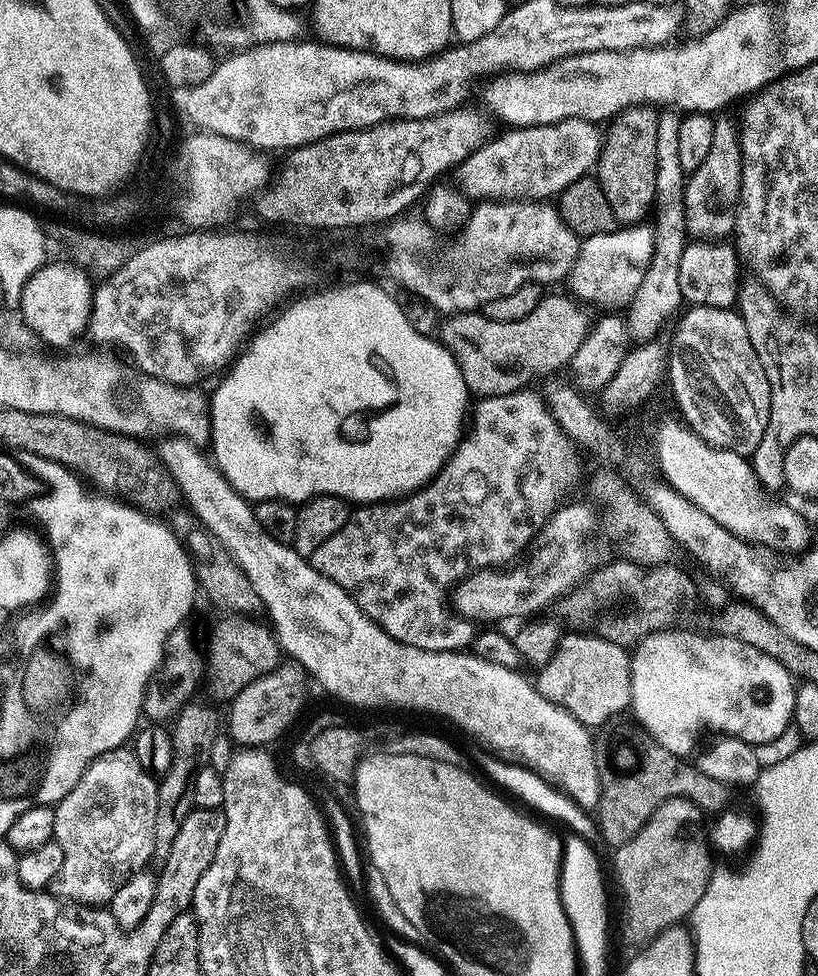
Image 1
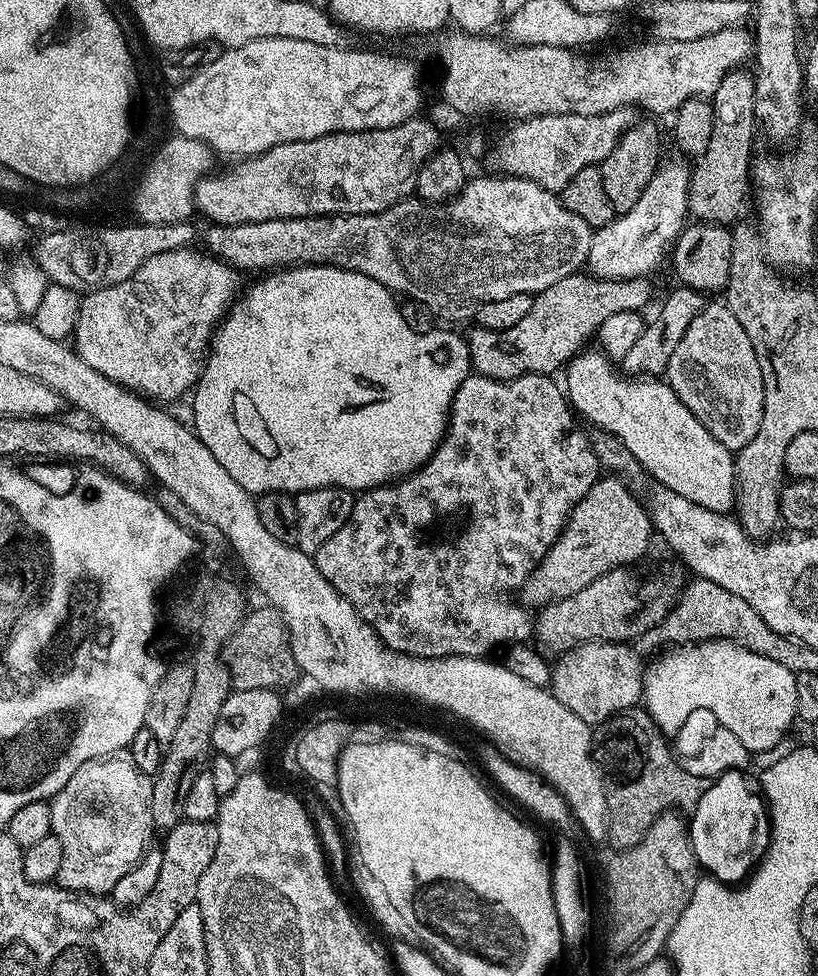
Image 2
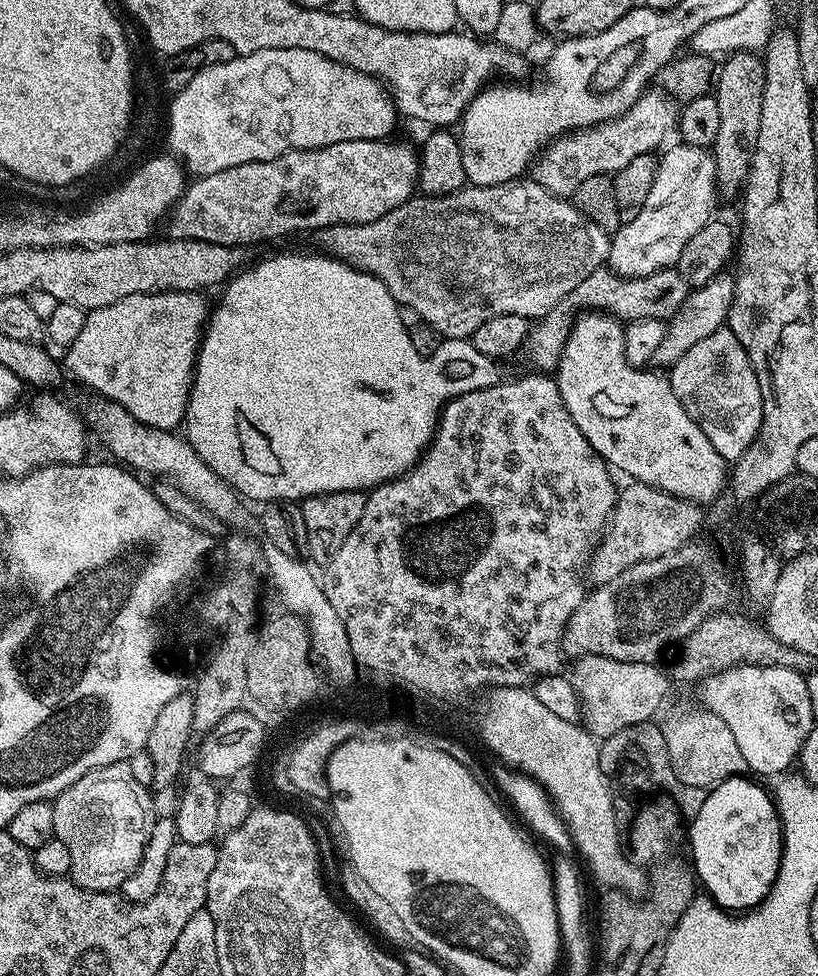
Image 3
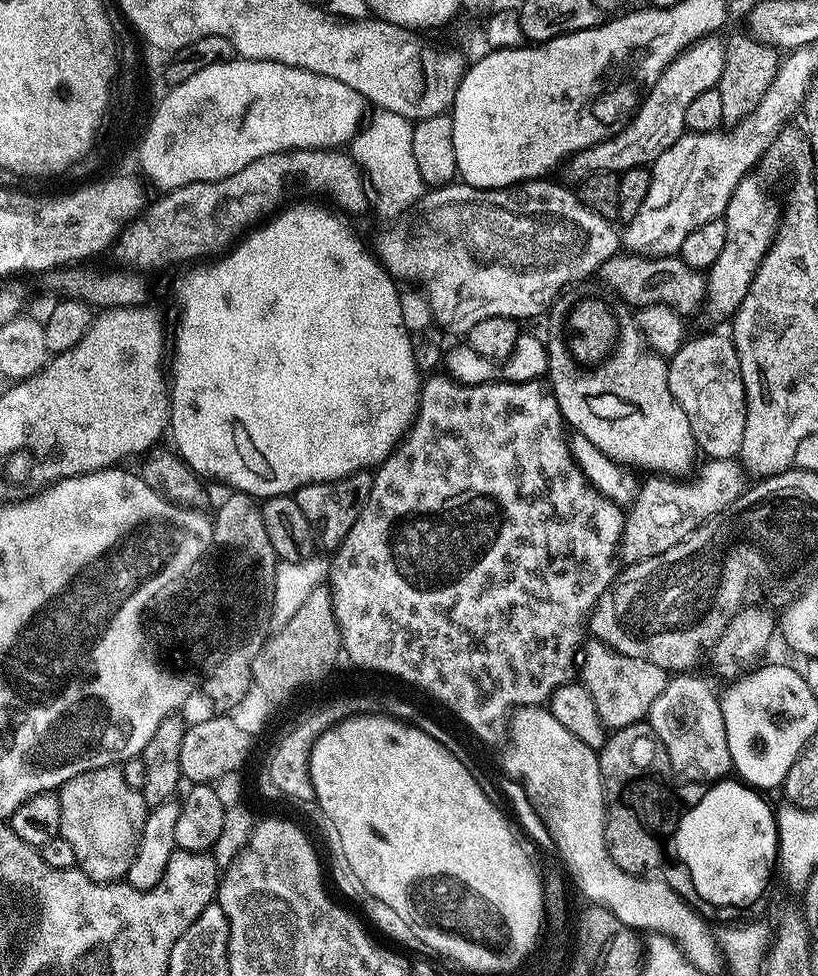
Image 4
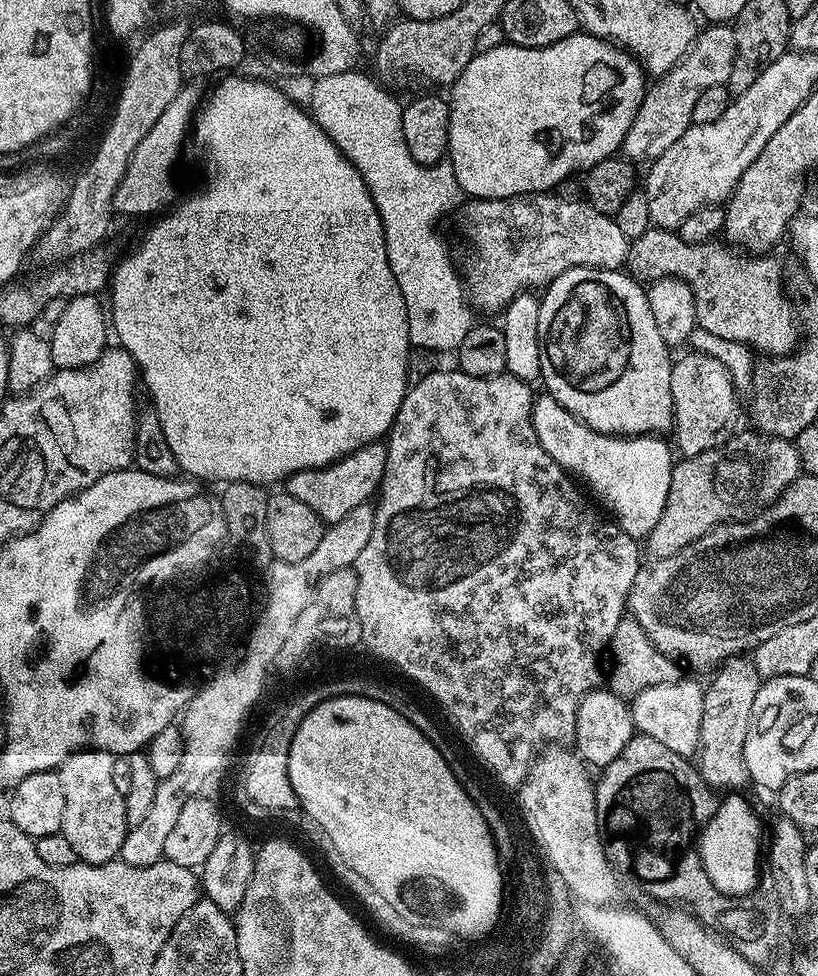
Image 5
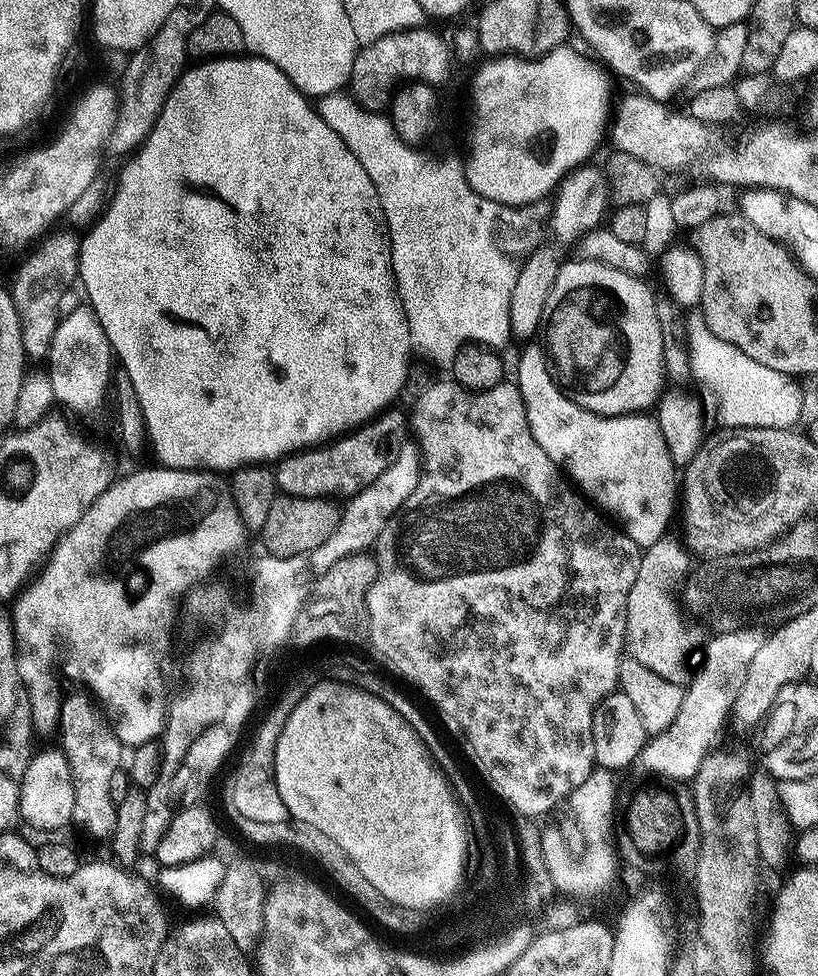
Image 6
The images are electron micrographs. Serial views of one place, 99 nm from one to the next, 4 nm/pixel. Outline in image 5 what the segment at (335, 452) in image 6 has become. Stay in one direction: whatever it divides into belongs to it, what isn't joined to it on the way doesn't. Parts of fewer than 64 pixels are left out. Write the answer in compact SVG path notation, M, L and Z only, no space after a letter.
M387 443L367 444L340 460L327 464L325 468L295 472L283 481L282 488L294 498L298 498L298 502L306 502L306 506L310 506L310 510L314 510L314 514L318 514L318 518L323 520L325 525L331 526L342 522L342 518L346 518L350 510L358 510L358 506L369 503L379 493L386 476L387 457Z

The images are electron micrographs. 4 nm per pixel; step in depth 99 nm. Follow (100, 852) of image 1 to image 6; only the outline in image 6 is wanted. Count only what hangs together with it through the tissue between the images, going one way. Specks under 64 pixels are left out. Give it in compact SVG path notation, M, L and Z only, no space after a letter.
M83 691L81 692L63 697L58 725L58 737L60 736L61 742L64 743L62 751L68 760L72 775L74 790L72 824L92 836L108 838L112 835L116 821L116 801L110 798L110 778L114 778L114 774L121 771L122 745L110 727L109 721L97 711L93 701Z

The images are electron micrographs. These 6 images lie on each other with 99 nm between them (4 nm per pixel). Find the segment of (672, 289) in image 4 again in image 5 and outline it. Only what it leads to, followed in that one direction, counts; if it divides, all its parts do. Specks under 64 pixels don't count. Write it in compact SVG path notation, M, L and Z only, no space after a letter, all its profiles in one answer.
M653 226L646 234L642 234L629 243L626 268L641 282L653 282L664 276L673 276L691 285L696 297L697 325L710 334L718 334L718 338L746 344L749 349L757 353L764 352L760 354L767 354L772 358L787 356L795 352L801 343L802 332L798 327L798 316L794 311L794 304L792 308L787 294L784 293L784 280L780 277L780 264L775 260L775 255L728 252L729 245L720 243L691 244L683 240L675 231Z

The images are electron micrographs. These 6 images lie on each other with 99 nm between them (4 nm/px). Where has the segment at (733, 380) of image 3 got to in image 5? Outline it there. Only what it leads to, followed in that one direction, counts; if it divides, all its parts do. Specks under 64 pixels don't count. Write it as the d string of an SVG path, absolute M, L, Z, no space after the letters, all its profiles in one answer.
M689 351L689 356L684 356L675 361L670 374L670 390L672 391L672 414L674 417L674 437L676 436L675 447L680 447L679 455L697 456L711 448L718 448L729 439L728 431L732 428L732 419L736 416L740 404L736 401L738 389L732 383L732 375L718 362L718 358L708 356L705 352Z

